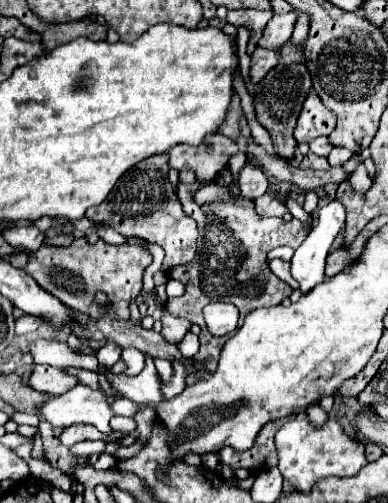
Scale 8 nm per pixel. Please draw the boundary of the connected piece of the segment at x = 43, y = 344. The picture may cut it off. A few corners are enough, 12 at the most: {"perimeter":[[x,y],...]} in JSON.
{"perimeter":[[35,341],[35,363],[83,367],[99,373],[99,361],[61,341]]}

